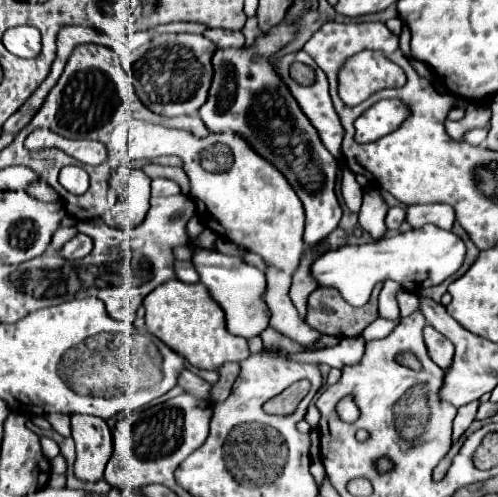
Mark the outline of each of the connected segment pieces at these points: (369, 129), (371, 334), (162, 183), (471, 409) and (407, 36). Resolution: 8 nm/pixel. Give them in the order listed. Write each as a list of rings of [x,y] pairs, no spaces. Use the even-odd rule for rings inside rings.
[[[377,101],[355,121],[355,141],[371,143],[399,127],[399,119],[407,117],[407,107],[401,101]]]
[[[375,319],[371,325],[367,325],[361,333],[361,337],[365,341],[371,341],[371,339],[381,339],[385,335],[389,335],[389,331],[393,331],[393,327],[397,325],[397,321],[389,321],[389,319]]]
[[[153,179],[151,181],[152,197],[177,195],[177,193],[181,193],[181,187],[171,179]]]
[[[473,401],[469,405],[459,407],[457,417],[455,417],[455,423],[453,423],[453,441],[457,441],[463,435],[463,431],[473,423],[475,413],[477,413],[477,407],[479,407],[479,401]]]
[[[402,21],[402,24],[402,32],[399,36],[400,49],[402,50],[405,57],[409,58],[412,57],[410,50],[411,34],[407,24],[404,21]]]

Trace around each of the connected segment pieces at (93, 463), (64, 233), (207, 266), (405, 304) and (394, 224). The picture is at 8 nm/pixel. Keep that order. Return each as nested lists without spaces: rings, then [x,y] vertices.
[[[73,415],[71,429],[77,445],[75,475],[83,481],[103,479],[105,463],[113,451],[111,429],[103,419],[93,415]]]
[[[71,225],[71,227],[59,227],[59,229],[55,231],[55,235],[53,235],[53,249],[59,251],[61,245],[67,243],[67,241],[69,241],[73,235],[77,235],[77,233],[79,233],[79,231],[77,231],[75,225]]]
[[[191,217],[189,223],[187,223],[189,247],[191,247],[191,251],[193,251],[191,263],[193,263],[193,267],[197,269],[201,283],[209,289],[211,297],[223,307],[225,317],[227,317],[227,329],[229,329],[233,335],[251,339],[251,337],[259,335],[263,329],[267,329],[267,325],[269,325],[269,311],[267,311],[265,301],[263,301],[263,293],[265,293],[265,287],[267,287],[265,275],[263,275],[257,267],[245,263],[243,257],[225,255],[225,253],[217,251],[215,247],[203,249],[203,247],[195,245],[195,239],[199,237],[199,233],[201,233],[204,228],[205,225],[203,225],[197,217]]]
[[[401,289],[401,291],[397,293],[397,303],[399,303],[399,309],[401,309],[401,317],[411,315],[411,313],[417,311],[417,307],[419,307],[417,295],[411,295],[411,293],[405,291],[405,289]]]
[[[391,207],[385,215],[385,225],[389,231],[397,231],[403,221],[405,221],[405,209],[403,207]]]

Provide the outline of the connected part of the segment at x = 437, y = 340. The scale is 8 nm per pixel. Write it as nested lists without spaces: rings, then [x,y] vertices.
[[[425,325],[425,345],[429,349],[429,357],[441,367],[441,369],[447,369],[451,359],[453,359],[453,343],[441,335],[439,331],[435,331],[431,325]]]

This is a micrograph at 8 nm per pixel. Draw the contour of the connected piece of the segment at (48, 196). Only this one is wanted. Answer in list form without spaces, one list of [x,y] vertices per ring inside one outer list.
[[[43,181],[33,182],[27,187],[26,191],[40,201],[53,202],[54,199],[54,202],[56,202],[59,200],[57,192]]]

